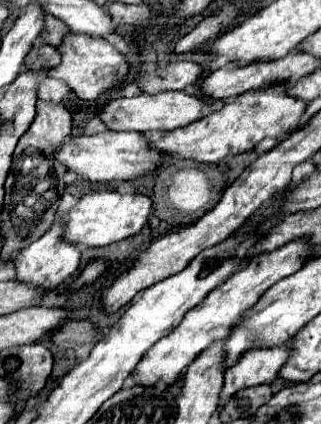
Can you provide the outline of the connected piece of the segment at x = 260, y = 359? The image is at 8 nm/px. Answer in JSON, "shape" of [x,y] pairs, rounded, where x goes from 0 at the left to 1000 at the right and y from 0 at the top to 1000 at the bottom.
{"shape":[[[913,800],[863,818],[838,818],[838,823],[794,818],[788,828],[763,828],[745,842],[745,851],[701,875],[701,908],[688,922],[682,955],[695,955],[745,917],[857,899],[869,889],[875,861],[888,861],[888,851],[900,847],[907,809]]]}

